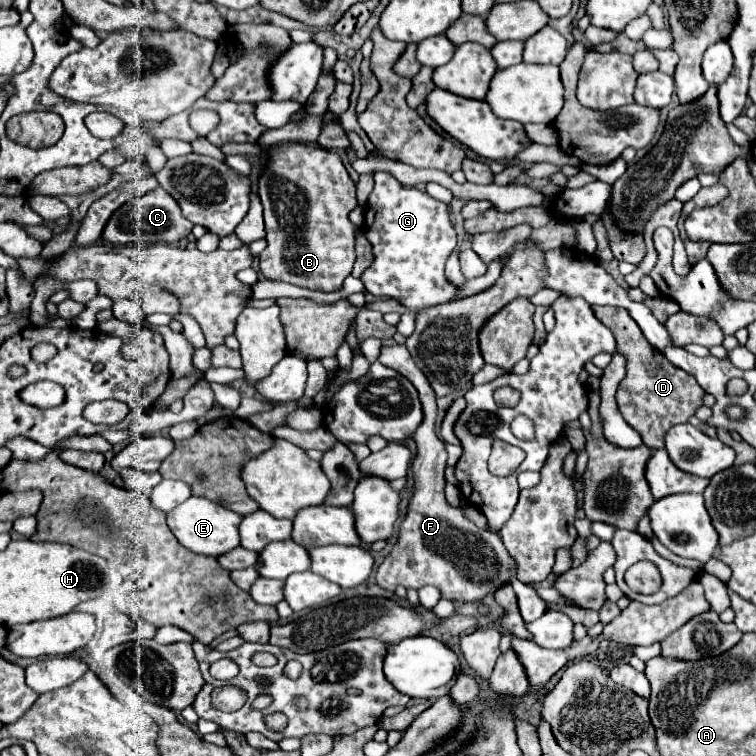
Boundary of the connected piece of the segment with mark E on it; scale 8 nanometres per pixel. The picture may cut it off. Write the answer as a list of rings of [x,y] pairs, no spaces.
[[[195,495],[189,497],[185,503],[181,503],[181,507],[175,507],[173,511],[167,513],[167,525],[183,547],[193,553],[211,555],[211,557],[219,557],[239,545],[237,529],[241,519],[243,519],[241,515],[229,511],[221,503],[213,503],[205,497],[195,497]]]

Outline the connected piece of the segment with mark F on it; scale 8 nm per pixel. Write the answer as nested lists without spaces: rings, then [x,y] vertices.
[[[405,345],[383,347],[379,363],[395,369],[415,385],[423,407],[423,421],[413,435],[417,443],[417,457],[411,467],[415,477],[415,495],[409,503],[407,519],[401,525],[397,543],[377,569],[377,585],[389,593],[395,593],[397,585],[403,585],[405,589],[421,589],[425,585],[433,585],[443,593],[445,599],[481,601],[485,595],[495,593],[497,587],[511,583],[509,565],[517,569],[517,563],[507,553],[499,535],[479,529],[473,521],[465,517],[463,507],[453,507],[445,501],[443,471],[447,465],[447,451],[445,443],[437,435],[435,393],[425,375],[413,363],[407,347]]]

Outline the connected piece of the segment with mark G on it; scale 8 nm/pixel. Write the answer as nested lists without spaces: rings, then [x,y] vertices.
[[[379,171],[379,173],[375,173],[375,189],[373,189],[367,205],[363,207],[363,211],[365,211],[365,223],[361,229],[363,229],[365,237],[369,239],[369,243],[373,245],[375,259],[373,259],[371,267],[367,271],[363,271],[361,281],[371,295],[397,299],[407,311],[411,311],[411,313],[402,315],[397,324],[397,331],[403,333],[405,337],[409,337],[415,329],[415,315],[419,311],[455,301],[455,293],[459,289],[459,287],[453,287],[445,279],[445,261],[447,261],[449,253],[457,247],[457,233],[451,223],[449,207],[445,203],[433,199],[429,193],[423,193],[415,187],[403,187],[387,171]]]

